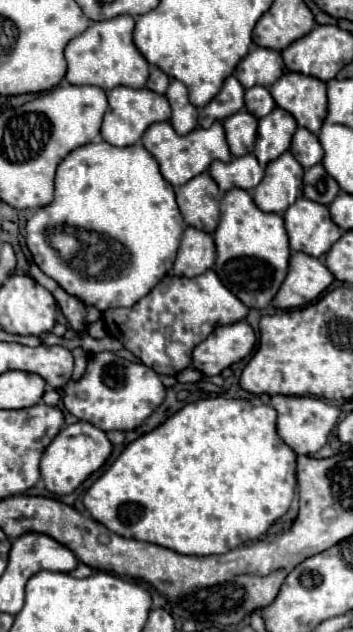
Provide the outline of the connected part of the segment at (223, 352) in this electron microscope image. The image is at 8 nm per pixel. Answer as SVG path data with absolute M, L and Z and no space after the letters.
M248 321L216 327L192 355L192 365L204 375L220 375L222 369L242 361L252 353L256 345L256 333Z

